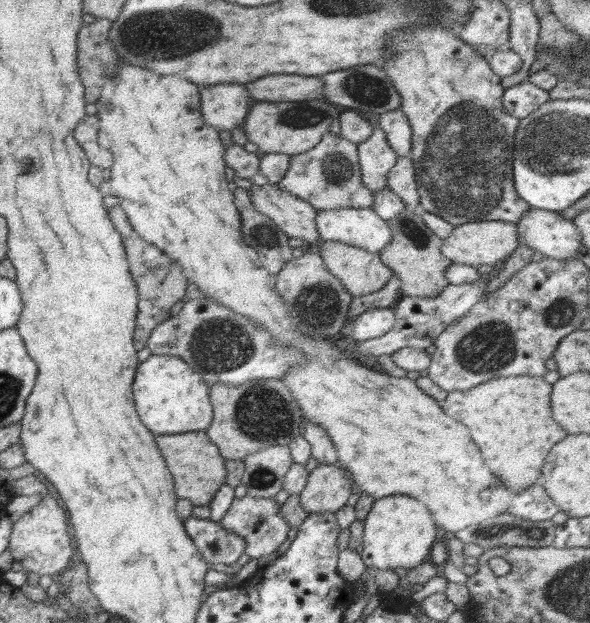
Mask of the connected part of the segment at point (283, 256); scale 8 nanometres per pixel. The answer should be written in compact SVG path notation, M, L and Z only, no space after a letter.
M246 188L239 189L236 194L234 203L240 214L243 240L258 256L256 266L277 276L284 265L293 259L289 237L251 204Z

